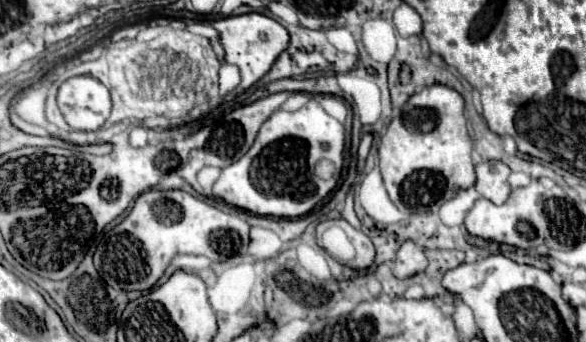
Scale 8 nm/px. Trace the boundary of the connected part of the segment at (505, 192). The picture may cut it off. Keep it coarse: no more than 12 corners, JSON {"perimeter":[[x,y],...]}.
{"perimeter":[[501,161],[477,165],[475,189],[501,205],[507,201],[511,169]]}

